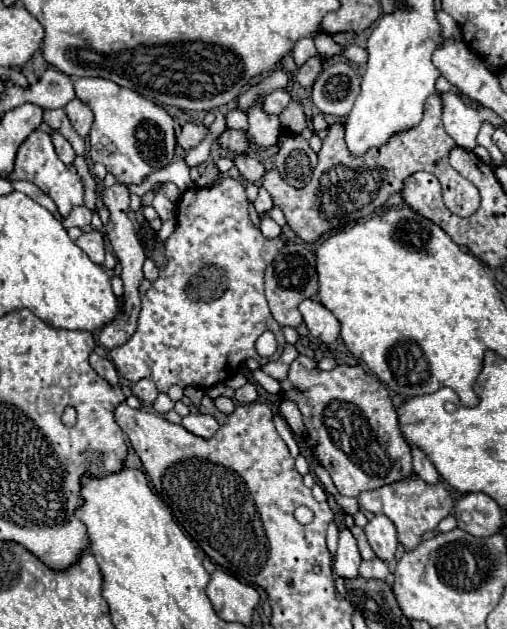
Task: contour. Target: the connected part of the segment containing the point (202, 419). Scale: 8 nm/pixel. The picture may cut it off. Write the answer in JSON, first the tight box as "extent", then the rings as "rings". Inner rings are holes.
{"extent":[182,412,220,438],"rings":[[[190,412],[188,416],[182,418],[182,426],[186,430],[190,430],[192,434],[196,436],[202,436],[202,438],[210,438],[218,432],[220,424],[216,422],[214,416],[210,414],[202,414],[202,412]]]}

